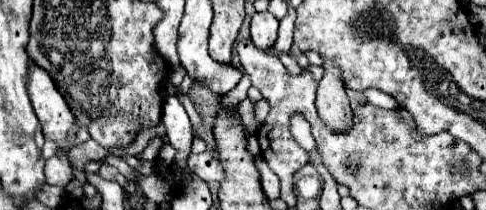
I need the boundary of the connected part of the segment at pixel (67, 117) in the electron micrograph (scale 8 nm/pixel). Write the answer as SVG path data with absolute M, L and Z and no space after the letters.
M30 60L28 72L28 96L34 106L34 112L44 128L44 136L56 144L64 144L68 130L76 122L62 94L56 90L48 72Z

